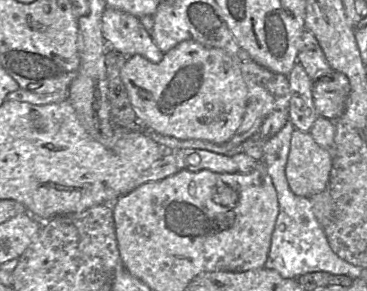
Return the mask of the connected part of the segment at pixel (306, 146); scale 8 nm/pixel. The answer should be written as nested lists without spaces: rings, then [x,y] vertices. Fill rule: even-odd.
[[[294,129],[285,167],[291,191],[311,198],[328,187],[332,157],[319,146],[309,132]]]

